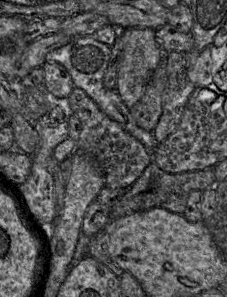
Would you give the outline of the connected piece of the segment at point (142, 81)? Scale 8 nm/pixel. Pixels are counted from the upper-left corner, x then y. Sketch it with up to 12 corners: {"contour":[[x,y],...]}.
{"contour":[[152,28],[119,29],[116,89],[128,109],[164,50]]}

